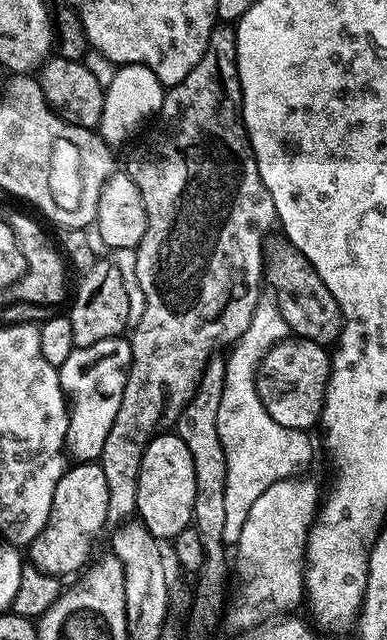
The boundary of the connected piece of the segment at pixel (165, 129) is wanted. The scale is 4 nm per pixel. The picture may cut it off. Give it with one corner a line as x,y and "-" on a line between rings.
215,27
213,34
208,38
208,46
204,50
200,62
196,62
196,66
192,66
190,73
180,83
173,85
167,91
166,97
162,100
162,111
156,117
158,125
147,134
146,144
140,145
135,150
134,157
127,164
124,164
124,171
130,175
132,182
136,182
136,186
144,198
144,206
148,214
144,238
138,243
134,254
136,258
136,278
140,282
140,290
144,290
144,303
146,305
142,311
140,322
133,325
132,331
128,336
130,349
132,350
130,370
126,373
126,385
124,386
124,394
120,398
120,410
116,410
116,422
112,422
112,430
108,430
108,438
104,442
104,450
100,457
100,463
104,470
104,479
108,481
108,514
106,515
106,522
110,526
121,526
137,513
136,490
138,489
140,462
144,458
146,445
154,439
156,433
163,427
163,425
161,426
162,419
169,412
172,412
172,414
177,413
186,401
190,399
204,364
206,364
211,353
215,351
213,348
218,348
221,344
226,344
225,346
233,345
234,341
241,338
244,334
244,330
248,330
248,322
252,322
252,314
258,305
258,298
264,291
264,285
262,285
262,278
264,282
262,243
265,242
266,235
270,232
270,227
272,229
275,227
276,217
272,194
268,194
268,186
262,184
260,170
256,166
254,151
242,121
242,91
238,81
238,55
236,54
236,42
234,41
235,35
236,32
233,27

